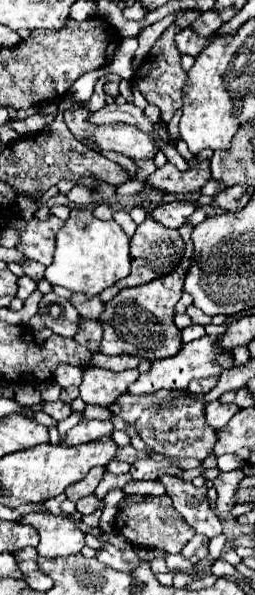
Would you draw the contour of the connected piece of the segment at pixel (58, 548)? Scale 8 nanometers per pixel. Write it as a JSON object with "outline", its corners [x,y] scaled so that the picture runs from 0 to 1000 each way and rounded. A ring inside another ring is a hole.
{"outline":[[[196,861],[110,864],[102,881],[125,881],[157,897],[149,931],[173,938],[204,934],[275,934],[322,924],[329,897],[259,871],[204,867]]]}

